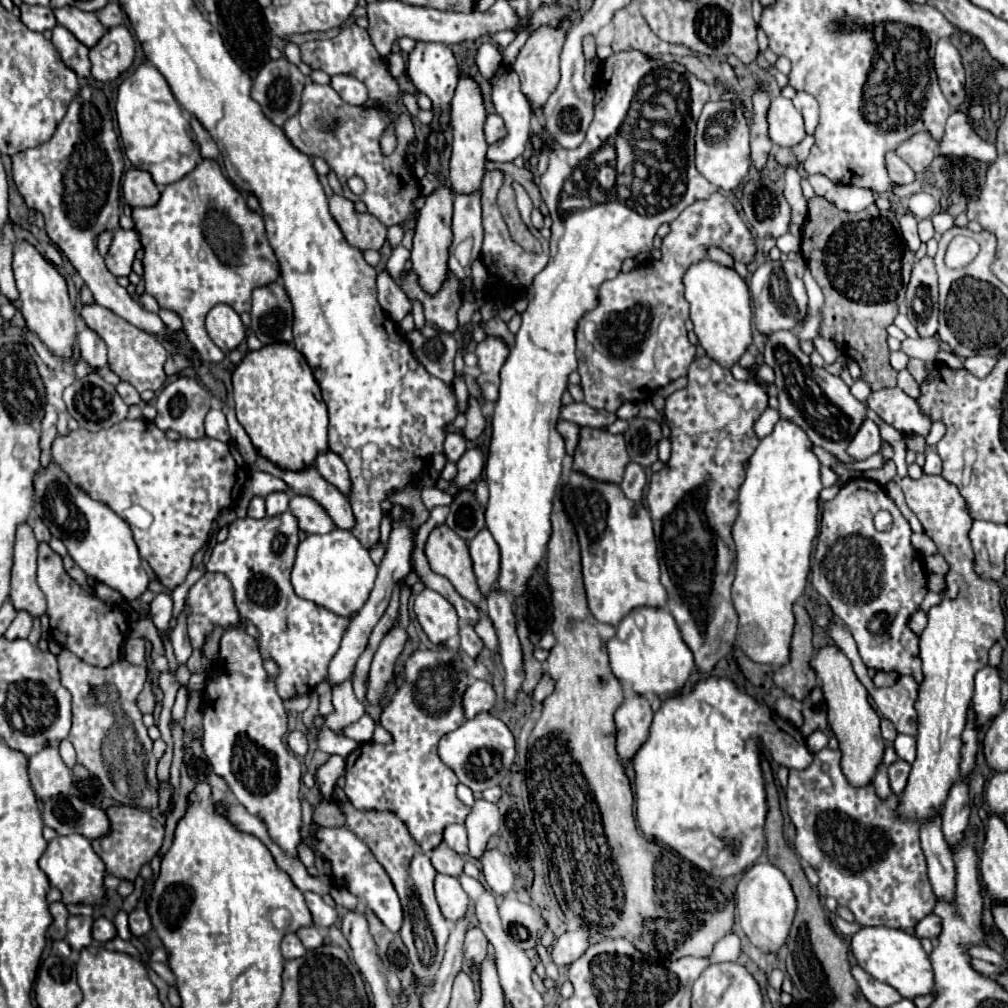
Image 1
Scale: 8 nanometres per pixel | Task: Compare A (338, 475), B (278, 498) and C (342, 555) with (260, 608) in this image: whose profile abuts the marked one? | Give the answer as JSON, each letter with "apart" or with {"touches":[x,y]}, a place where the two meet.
{"A":"apart","B":{"touches":[278,514]},"C":{"touches":[308,599]}}

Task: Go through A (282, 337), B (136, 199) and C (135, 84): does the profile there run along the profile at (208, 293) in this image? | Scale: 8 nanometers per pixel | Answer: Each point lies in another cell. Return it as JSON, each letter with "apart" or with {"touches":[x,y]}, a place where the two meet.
{"A":{"touches":[255,289]},"B":{"touches":[151,205]},"C":{"touches":[184,176]}}

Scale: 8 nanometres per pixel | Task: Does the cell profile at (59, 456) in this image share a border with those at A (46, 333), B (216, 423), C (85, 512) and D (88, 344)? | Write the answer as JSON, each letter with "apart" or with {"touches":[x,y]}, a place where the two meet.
{"A":"apart","B":{"touches":[217,439]},"C":{"touches":[101,503]},"D":"apart"}

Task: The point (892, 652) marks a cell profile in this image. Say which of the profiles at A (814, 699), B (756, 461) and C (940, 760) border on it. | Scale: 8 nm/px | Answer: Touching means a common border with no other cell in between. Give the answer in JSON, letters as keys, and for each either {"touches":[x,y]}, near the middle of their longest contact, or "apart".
{"A":"apart","B":{"touches":[814,543]},"C":{"touches":[919,662]}}

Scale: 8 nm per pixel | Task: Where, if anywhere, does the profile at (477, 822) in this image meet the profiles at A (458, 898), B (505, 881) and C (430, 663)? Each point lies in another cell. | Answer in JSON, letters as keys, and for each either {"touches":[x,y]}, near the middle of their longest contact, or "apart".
{"A":"apart","B":{"touches":[482,854]},"C":{"touches":[466,815]}}

